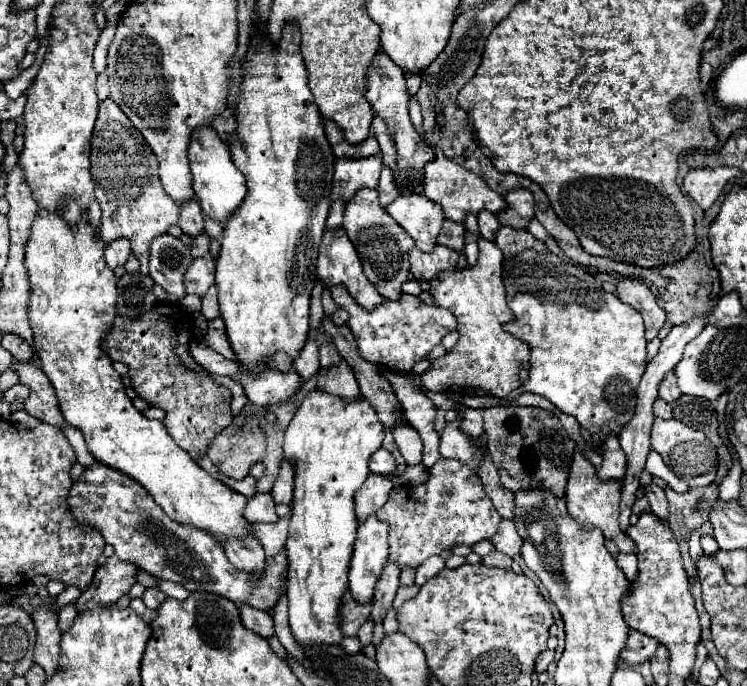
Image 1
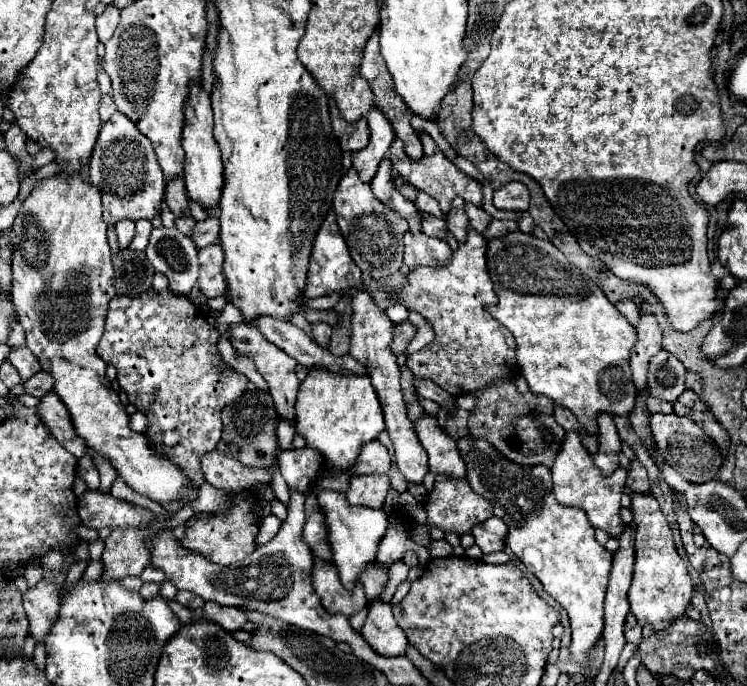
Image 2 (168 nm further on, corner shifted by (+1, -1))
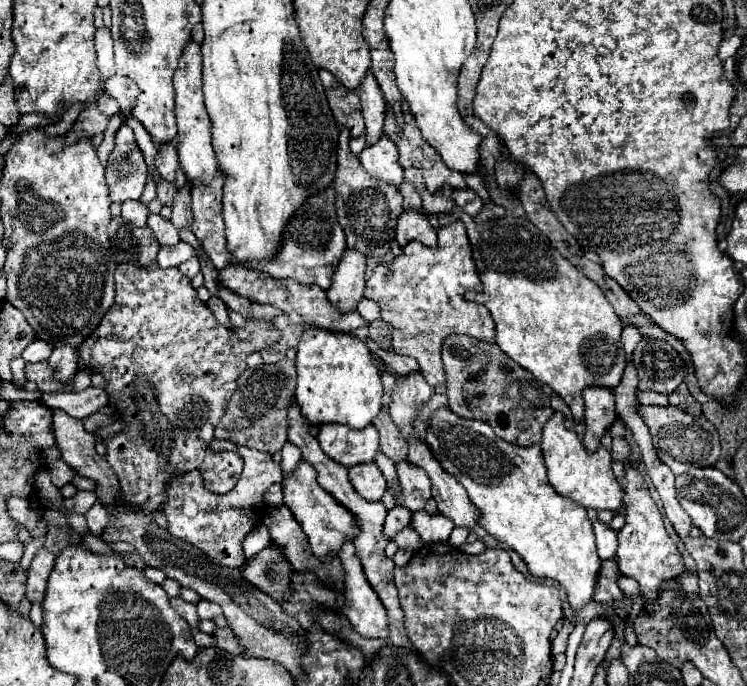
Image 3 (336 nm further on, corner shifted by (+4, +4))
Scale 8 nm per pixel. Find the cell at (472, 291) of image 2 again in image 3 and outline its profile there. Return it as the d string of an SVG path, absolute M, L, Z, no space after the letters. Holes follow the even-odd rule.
M456 220L448 226L438 226L438 244L434 248L412 240L402 248L400 256L380 262L368 278L364 294L380 304L382 320L392 326L394 352L418 360L428 384L440 386L446 384L440 360L440 348L446 336L462 332L494 342L494 320L482 304L464 298L468 290L482 290L482 282L476 274L466 228Z

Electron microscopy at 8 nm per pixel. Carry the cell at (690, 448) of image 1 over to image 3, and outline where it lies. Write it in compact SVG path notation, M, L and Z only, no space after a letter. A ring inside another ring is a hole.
M638 406L638 412L642 412L642 418L650 428L650 436L658 458L666 466L670 466L670 470L676 476L684 474L690 466L706 468L706 466L714 466L714 462L718 460L720 456L718 432L714 424L710 424L710 420L706 420L704 416L694 418L676 406Z

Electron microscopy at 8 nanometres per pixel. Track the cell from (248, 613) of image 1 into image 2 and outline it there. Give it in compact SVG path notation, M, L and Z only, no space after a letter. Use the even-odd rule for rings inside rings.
M205 603L205 615L209 621L219 623L227 631L239 631L247 623L245 611L241 607L225 607L219 603Z

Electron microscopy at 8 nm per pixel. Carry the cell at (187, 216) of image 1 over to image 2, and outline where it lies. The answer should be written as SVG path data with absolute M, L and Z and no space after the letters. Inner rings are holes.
M177 179L177 181L167 181L167 187L165 187L165 203L169 205L171 213L175 217L181 217L189 211L189 197L185 193L185 185L183 185L183 179Z

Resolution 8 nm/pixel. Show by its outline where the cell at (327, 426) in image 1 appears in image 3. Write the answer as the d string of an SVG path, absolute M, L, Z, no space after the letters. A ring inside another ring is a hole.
M310 326L298 344L296 402L314 424L338 422L364 428L382 408L382 384L378 366L370 360L368 346L352 334L338 334Z

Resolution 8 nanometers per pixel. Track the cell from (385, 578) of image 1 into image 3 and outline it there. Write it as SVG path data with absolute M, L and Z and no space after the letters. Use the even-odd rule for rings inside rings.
M394 506L388 516L386 516L386 522L384 522L384 534L394 538L396 532L400 532L402 528L406 528L410 524L410 518L412 518L412 512L408 508L402 508L402 506Z

